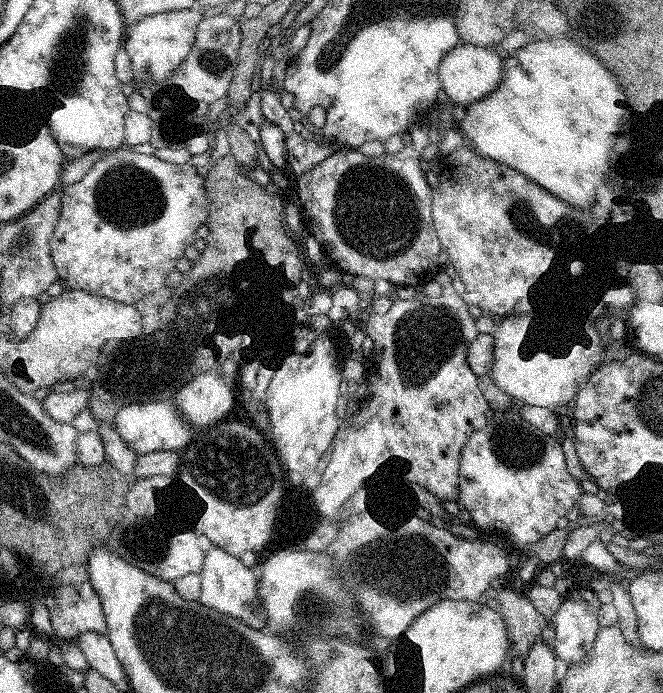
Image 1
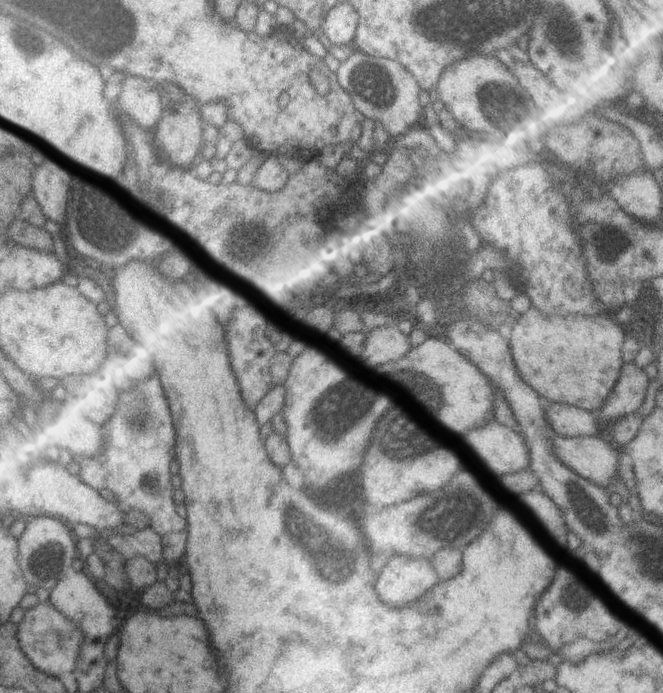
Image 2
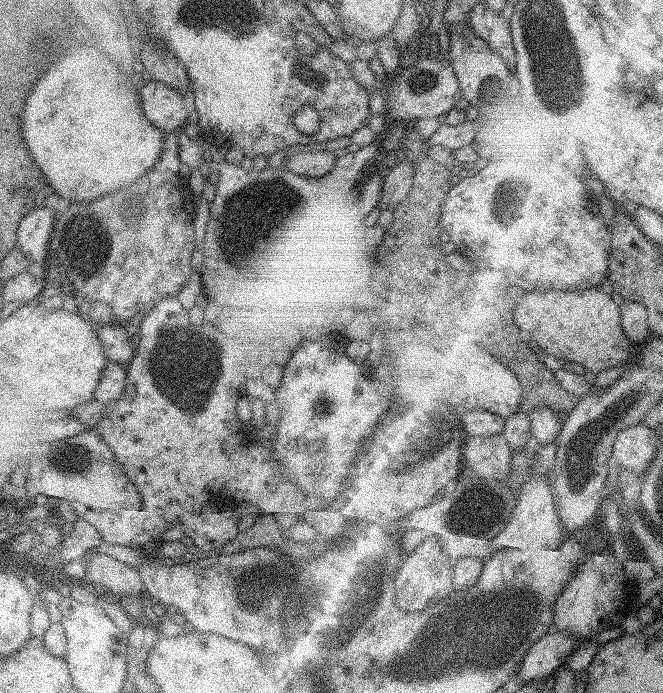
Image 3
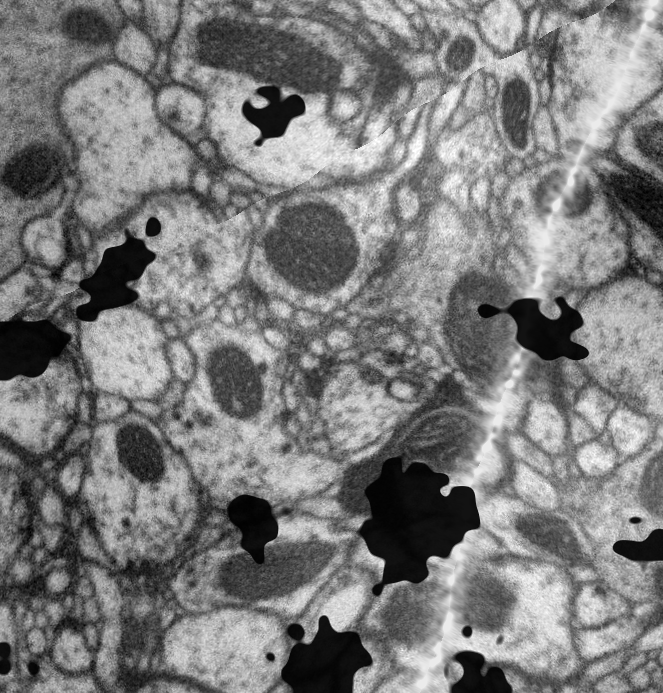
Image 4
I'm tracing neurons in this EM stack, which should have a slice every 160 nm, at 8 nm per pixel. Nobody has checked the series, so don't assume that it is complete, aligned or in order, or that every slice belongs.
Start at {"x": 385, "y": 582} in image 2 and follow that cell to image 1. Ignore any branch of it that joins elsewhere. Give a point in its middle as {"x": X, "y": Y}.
{"x": 223, "y": 585}

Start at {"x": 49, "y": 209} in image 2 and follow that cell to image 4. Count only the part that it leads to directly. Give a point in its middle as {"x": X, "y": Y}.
{"x": 45, "y": 240}

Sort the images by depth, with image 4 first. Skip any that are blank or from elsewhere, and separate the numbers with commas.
4, 1, 3, 2

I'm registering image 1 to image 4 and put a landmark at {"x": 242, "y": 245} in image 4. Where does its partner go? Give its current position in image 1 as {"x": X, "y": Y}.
{"x": 436, "y": 228}

